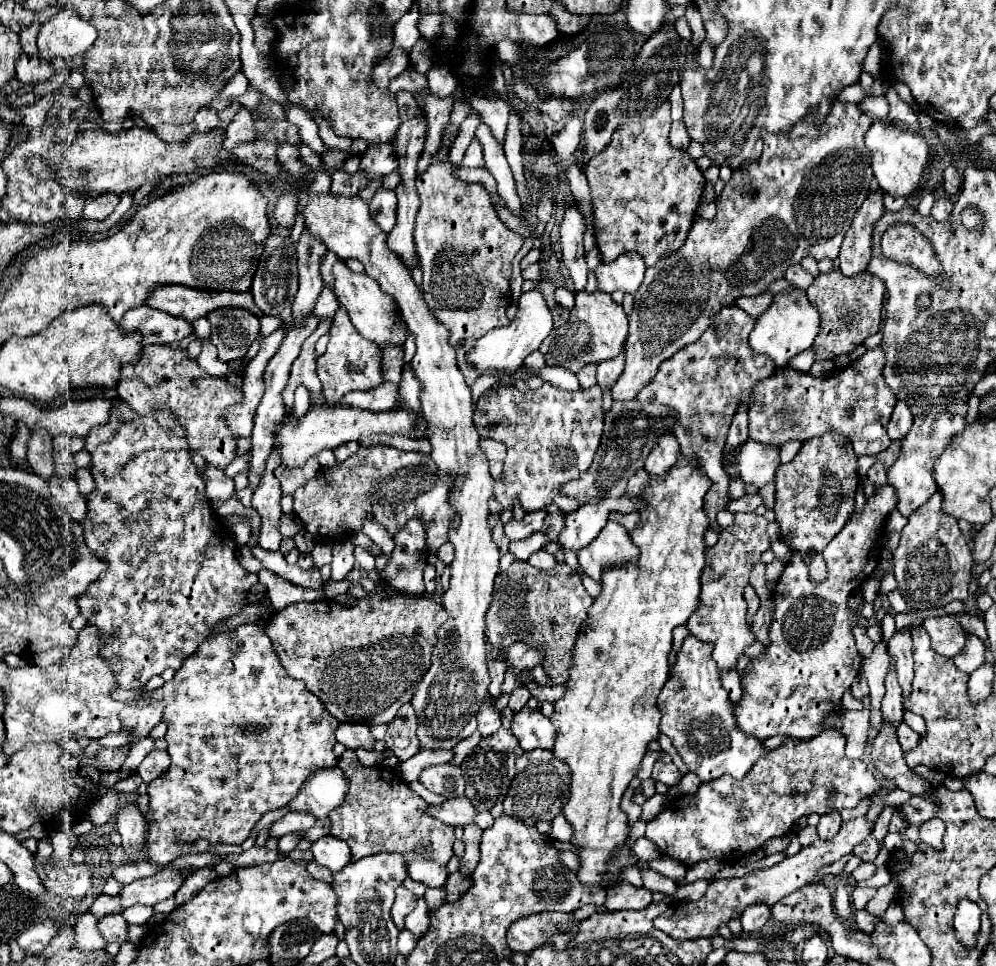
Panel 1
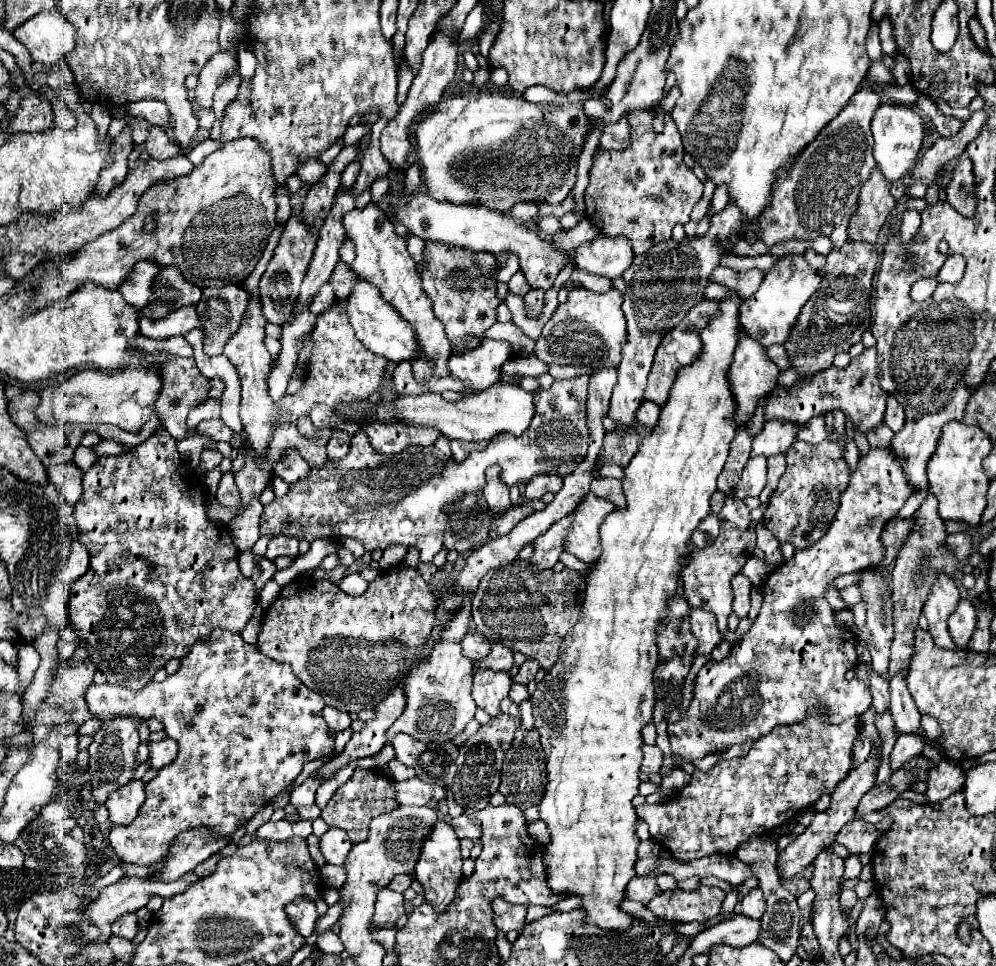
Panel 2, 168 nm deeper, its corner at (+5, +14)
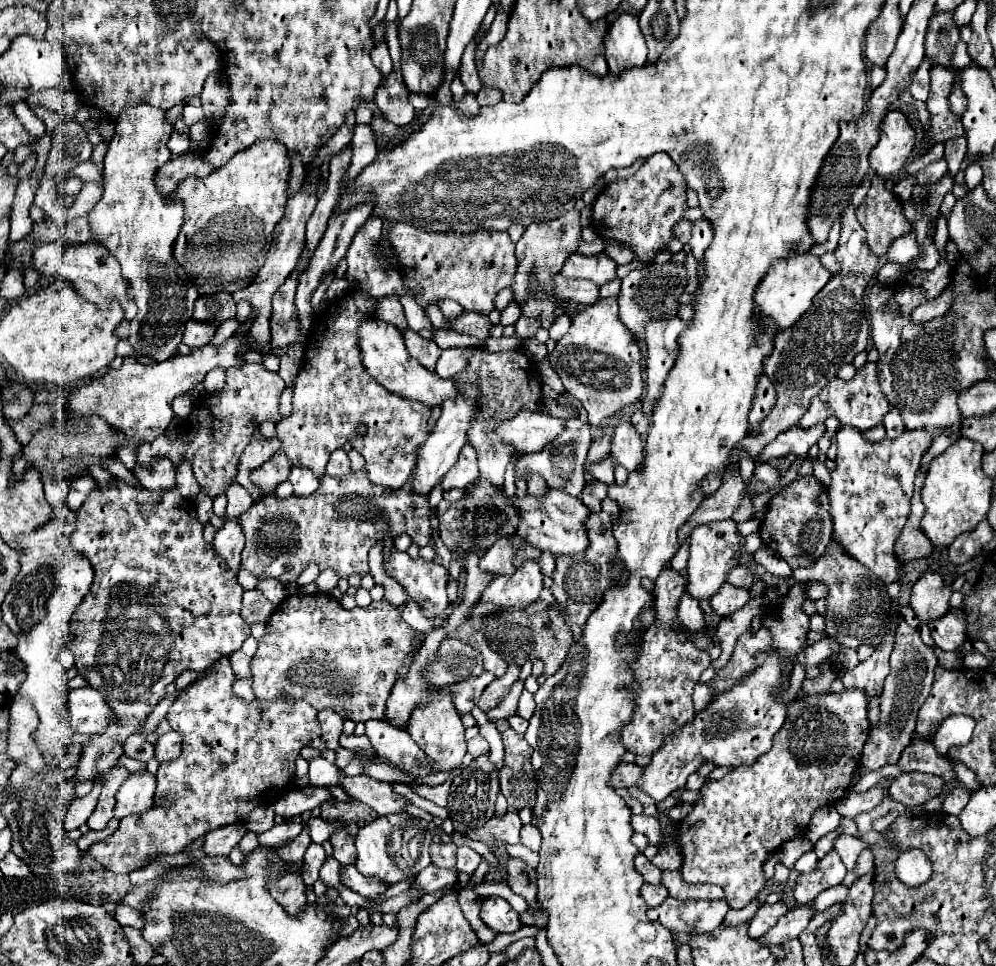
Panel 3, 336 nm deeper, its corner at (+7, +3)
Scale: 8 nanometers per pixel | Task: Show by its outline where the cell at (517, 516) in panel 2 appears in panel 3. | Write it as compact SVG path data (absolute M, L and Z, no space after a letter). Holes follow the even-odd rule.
M502 535L480 559L484 571L494 571L496 575L502 575L506 571L514 571L512 559L516 555L514 535Z

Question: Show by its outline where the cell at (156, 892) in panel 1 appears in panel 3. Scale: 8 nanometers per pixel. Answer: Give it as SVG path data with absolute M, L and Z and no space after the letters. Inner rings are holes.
M234 823L230 827L220 827L220 829L208 831L204 835L202 851L208 857L228 857L244 833L246 833L246 827L242 823Z

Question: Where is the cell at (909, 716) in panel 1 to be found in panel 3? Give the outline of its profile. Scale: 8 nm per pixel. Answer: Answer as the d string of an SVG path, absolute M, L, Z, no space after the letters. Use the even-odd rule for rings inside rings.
M948 757L948 761L954 765L954 771L958 773L958 775L956 775L956 779L958 779L958 781L962 781L970 791L976 791L976 787L980 785L980 783L978 783L978 779L976 779L976 775L974 775L974 773L972 773L972 771L962 763L962 761L952 759L952 757Z

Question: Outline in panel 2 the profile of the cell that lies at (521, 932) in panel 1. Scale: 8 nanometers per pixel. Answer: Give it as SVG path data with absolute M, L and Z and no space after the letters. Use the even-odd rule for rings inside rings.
M496 896L496 900L492 900L492 910L494 910L494 924L496 924L496 928L502 930L502 932L522 930L522 928L524 928L526 908L528 908L528 906L508 904L506 900L500 900L500 896Z

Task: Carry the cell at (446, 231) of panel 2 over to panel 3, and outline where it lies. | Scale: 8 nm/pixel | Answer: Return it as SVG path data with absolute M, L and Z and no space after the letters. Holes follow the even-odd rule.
M558 273L554 275L554 297L590 305L598 301L598 285L584 279L566 279L562 273Z

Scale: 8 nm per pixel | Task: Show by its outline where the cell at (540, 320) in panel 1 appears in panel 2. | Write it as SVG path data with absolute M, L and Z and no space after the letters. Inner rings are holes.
M484 340L484 344L468 354L450 356L450 378L464 384L466 392L482 392L498 382L502 364L512 356L512 346L502 340Z

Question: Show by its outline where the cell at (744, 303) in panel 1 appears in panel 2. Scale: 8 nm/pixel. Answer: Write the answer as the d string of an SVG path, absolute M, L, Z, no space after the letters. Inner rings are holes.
M708 284L706 286L706 290L704 290L704 298L706 300L720 300L720 296L726 296L726 292L728 292L728 288L726 286L722 286L722 284Z

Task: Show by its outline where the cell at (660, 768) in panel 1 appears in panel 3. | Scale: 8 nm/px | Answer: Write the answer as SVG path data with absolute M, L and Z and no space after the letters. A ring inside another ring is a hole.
M620 763L618 771L614 771L614 779L610 779L610 781L618 789L622 789L622 787L630 789L630 787L638 785L638 781L642 779L642 773L644 773L644 769L636 763Z

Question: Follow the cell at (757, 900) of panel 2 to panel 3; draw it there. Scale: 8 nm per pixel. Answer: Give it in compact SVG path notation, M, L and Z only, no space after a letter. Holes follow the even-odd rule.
M778 901L776 905L768 905L768 903L762 903L760 909L756 911L756 915L748 921L748 935L752 939L758 939L762 937L768 929L772 929L778 919L788 911L788 905L784 901Z

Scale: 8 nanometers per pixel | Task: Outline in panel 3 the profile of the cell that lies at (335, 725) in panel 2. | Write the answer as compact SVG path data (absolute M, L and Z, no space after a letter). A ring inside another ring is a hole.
M324 709L318 713L318 721L320 721L320 729L322 729L322 737L326 739L328 743L328 749L338 749L340 747L340 735L342 735L342 723L344 719L330 711L330 709Z

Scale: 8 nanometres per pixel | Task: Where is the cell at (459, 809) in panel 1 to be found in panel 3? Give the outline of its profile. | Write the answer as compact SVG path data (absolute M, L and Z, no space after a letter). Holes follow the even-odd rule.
M356 775L356 777L340 777L340 787L354 799L366 803L372 807L378 815L390 815L404 811L408 805L412 805L404 795L394 793L392 785L386 781L372 779L368 775Z

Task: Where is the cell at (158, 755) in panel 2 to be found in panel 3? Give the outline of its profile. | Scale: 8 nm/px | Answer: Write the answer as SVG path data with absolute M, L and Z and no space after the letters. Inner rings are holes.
M170 731L156 741L156 759L160 763L174 761L178 759L180 753L182 753L182 735L178 735L178 731Z

